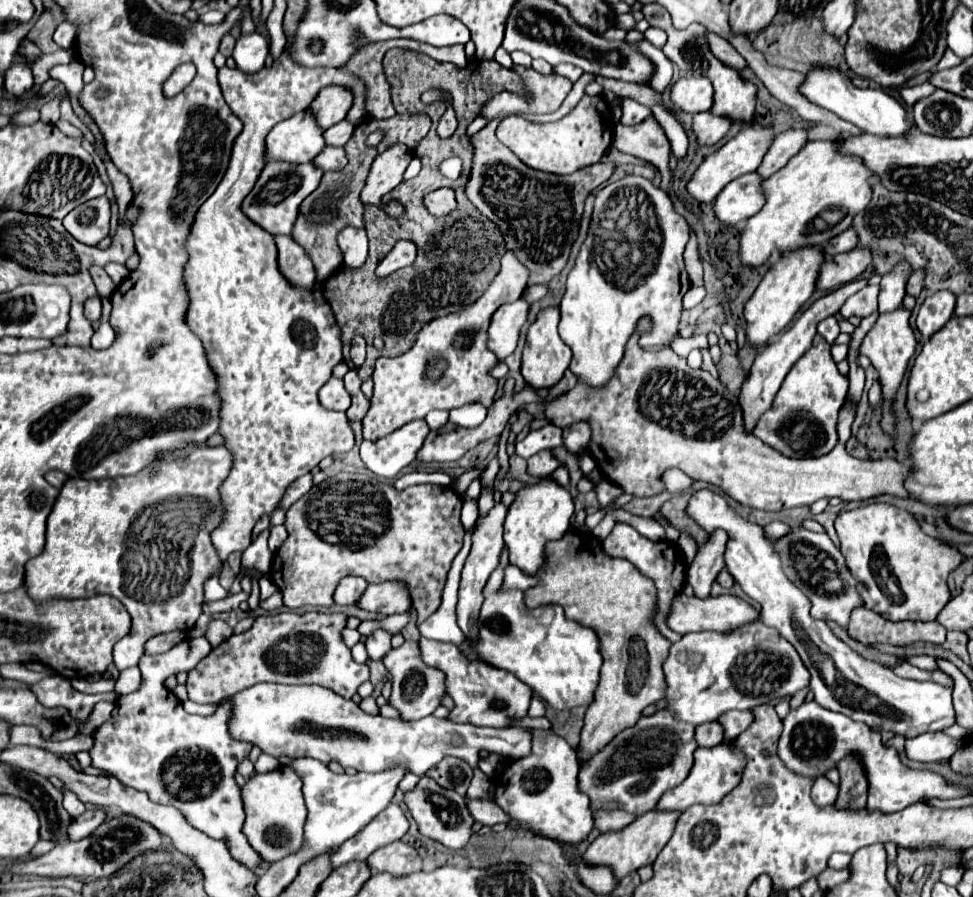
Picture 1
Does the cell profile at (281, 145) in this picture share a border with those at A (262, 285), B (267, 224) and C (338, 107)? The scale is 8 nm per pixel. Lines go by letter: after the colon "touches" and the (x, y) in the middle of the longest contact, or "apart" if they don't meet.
A: touches (272, 128)
B: touches (288, 162)
C: touches (314, 119)

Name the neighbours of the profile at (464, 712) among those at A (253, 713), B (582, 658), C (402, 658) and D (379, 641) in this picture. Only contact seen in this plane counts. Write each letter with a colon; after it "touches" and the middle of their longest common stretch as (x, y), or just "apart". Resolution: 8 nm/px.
A: touches (477, 725)
B: touches (499, 668)
C: touches (433, 666)
D: apart

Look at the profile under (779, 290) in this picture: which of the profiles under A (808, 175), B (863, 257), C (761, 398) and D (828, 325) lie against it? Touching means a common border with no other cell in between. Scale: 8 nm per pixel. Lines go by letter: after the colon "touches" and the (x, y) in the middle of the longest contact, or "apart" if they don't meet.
A: touches (800, 249)
B: touches (817, 273)
C: touches (781, 333)
D: apart

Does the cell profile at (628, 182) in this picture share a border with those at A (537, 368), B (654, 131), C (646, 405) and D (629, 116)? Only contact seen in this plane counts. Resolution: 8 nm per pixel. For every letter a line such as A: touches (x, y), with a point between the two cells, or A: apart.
A: touches (562, 338)
B: touches (663, 190)
C: touches (612, 374)
D: apart

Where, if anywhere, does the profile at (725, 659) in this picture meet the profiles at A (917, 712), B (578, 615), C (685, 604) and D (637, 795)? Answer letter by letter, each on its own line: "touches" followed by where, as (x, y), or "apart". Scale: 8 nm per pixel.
A: touches (792, 647)
B: touches (663, 671)
C: touches (722, 632)
D: touches (678, 720)

